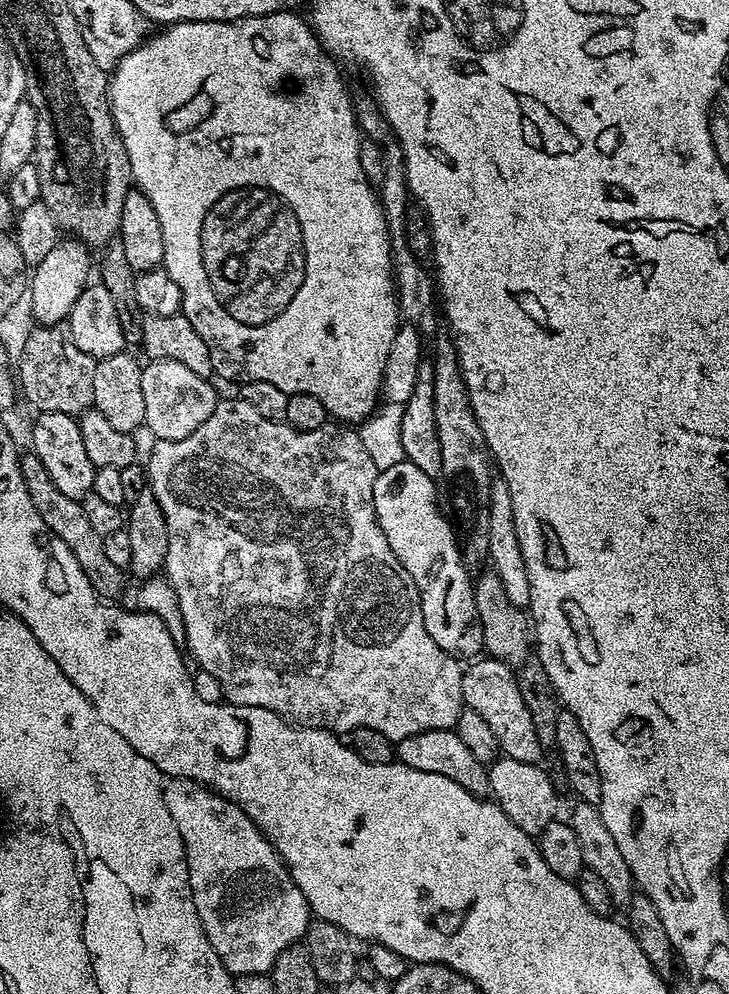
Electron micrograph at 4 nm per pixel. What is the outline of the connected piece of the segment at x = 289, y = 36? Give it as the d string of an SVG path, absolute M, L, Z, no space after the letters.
M292 10L282 12L271 12L265 16L247 16L241 20L187 20L181 24L169 24L160 33L149 35L144 43L139 44L134 51L126 54L116 63L115 68L110 73L110 83L108 85L108 100L112 103L112 117L116 123L116 129L120 131L122 142L126 146L126 154L130 158L132 167L132 179L135 185L150 198L154 206L154 211L158 213L158 222L162 222L162 242L164 243L164 262L163 269L178 282L178 286L184 295L182 305L182 315L202 334L202 342L211 348L213 353L218 354L214 368L217 373L228 376L232 372L232 367L248 380L257 380L258 382L270 382L270 386L278 386L278 390L294 394L314 394L322 406L326 406L329 417L336 422L347 422L349 425L356 426L361 422L368 420L375 413L382 400L382 389L384 387L384 371L386 370L386 356L390 354L390 342L394 342L396 331L402 326L402 317L400 308L396 299L396 286L393 281L393 271L391 264L391 252L394 249L394 243L388 237L390 225L388 218L384 214L384 205L376 191L372 189L372 181L366 178L362 170L360 161L360 142L362 131L358 123L358 115L352 109L352 100L348 97L348 92L344 89L344 80L340 77L341 65L326 51L323 44L313 32L311 23L304 20Z

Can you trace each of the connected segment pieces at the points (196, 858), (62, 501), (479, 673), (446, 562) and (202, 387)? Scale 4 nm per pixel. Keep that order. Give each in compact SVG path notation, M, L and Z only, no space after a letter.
M183 778L169 779L164 786L164 801L166 802L166 810L170 810L170 818L174 818L174 826L178 826L178 834L182 834L188 873L190 874L190 890L194 898L194 910L198 910L202 930L206 930L206 938L210 942L210 946L214 946L214 954L218 954L218 958L222 958L222 966L226 966L226 970L232 973L233 977L245 976L246 974L263 976L271 973L278 954L282 954L282 950L292 947L293 944L301 943L307 937L310 923L310 909L306 898L302 894L302 890L298 890L298 886L292 881L292 875L288 873L288 868L276 853L275 846L260 833L260 827L238 807L235 800L227 800L225 796L218 795L212 789L205 788L198 782Z
M28 450L21 455L20 469L22 478L26 482L26 490L30 490L30 498L34 502L38 514L42 514L42 522L46 522L49 530L58 538L62 538L62 542L66 542L66 546L70 546L70 554L74 554L74 558L78 558L78 566L82 566L82 574L86 574L86 578L90 578L90 586L94 586L100 599L109 602L119 601L126 587L125 569L114 566L105 555L104 537L99 536L90 527L83 503L74 498L66 498L66 494L62 494L62 490L58 490L58 486L54 486L54 482L50 482L50 474L46 474L46 466L42 466L42 462L37 458L35 452Z
M476 658L469 664L472 665L464 668L462 678L465 705L473 708L488 723L494 738L498 738L498 746L503 755L518 762L540 764L543 756L546 756L546 750L538 742L538 730L534 730L526 702L522 702L522 690L518 690L516 681L517 673L500 660L491 658Z
M405 458L396 466L377 471L372 501L376 521L382 526L382 534L386 534L386 542L390 542L390 550L406 566L414 586L418 586L426 634L452 656L479 657L484 652L484 643L472 593L474 580L460 554L456 534L440 512L437 481L422 474L418 466Z
M148 360L141 367L142 395L146 401L144 428L153 432L156 440L177 440L186 438L210 418L216 409L218 395L212 389L212 380L194 374L182 362L169 360Z

